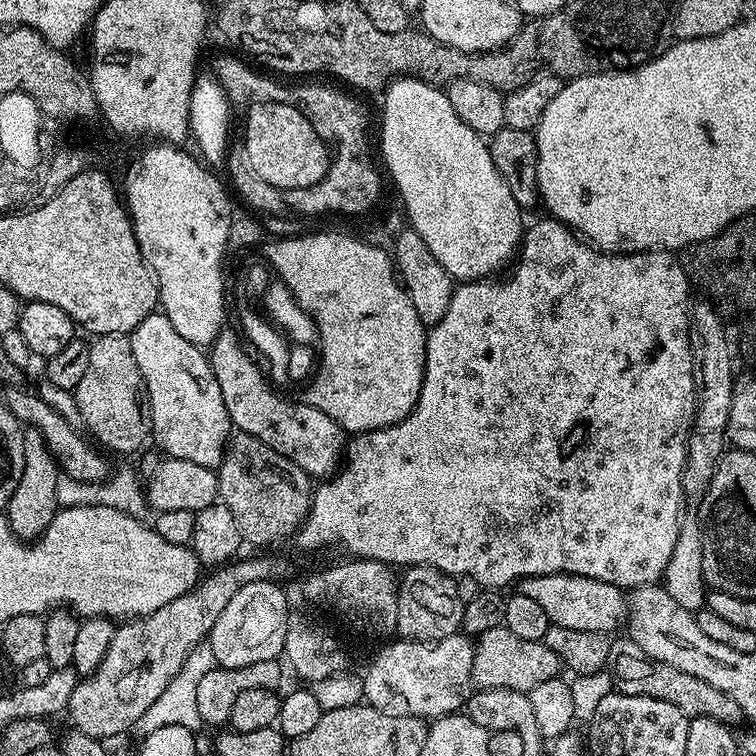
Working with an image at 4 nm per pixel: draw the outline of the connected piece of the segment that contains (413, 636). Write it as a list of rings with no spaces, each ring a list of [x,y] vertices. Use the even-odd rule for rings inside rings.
[[[418,564],[407,569],[405,576],[398,580],[398,622],[396,632],[403,639],[417,640],[423,644],[435,644],[447,636],[457,635],[461,631],[464,600],[456,589],[457,581],[437,568]]]

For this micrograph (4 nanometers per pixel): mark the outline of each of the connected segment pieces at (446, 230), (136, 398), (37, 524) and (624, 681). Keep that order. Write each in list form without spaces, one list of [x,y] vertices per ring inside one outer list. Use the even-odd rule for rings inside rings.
[[[401,76],[383,89],[383,96],[380,152],[404,199],[402,208],[407,223],[415,232],[422,234],[422,242],[430,246],[434,258],[442,262],[453,281],[467,282],[495,277],[501,271],[499,268],[517,255],[526,220],[520,217],[523,216],[522,210],[518,202],[514,202],[510,186],[506,186],[502,174],[498,174],[498,166],[494,166],[494,158],[490,158],[485,137],[470,130],[470,126],[466,126],[466,122],[454,114],[454,106],[450,106],[450,98],[443,87],[427,84],[425,80],[417,80],[414,76]]]
[[[98,336],[88,344],[88,353],[90,363],[75,391],[79,419],[84,420],[83,427],[109,453],[136,452],[152,436],[152,411],[142,370],[138,370],[138,362],[134,362],[131,339],[128,336]]]
[[[28,426],[24,428],[24,449],[22,450],[22,478],[18,478],[18,486],[14,486],[14,494],[10,494],[10,502],[6,515],[14,534],[25,542],[31,542],[41,536],[50,526],[60,508],[58,502],[58,482],[61,478],[59,464],[52,451],[48,449],[46,438],[38,429]]]
[[[612,640],[606,671],[612,676],[613,689],[627,696],[645,696],[670,702],[670,706],[678,706],[678,710],[682,710],[682,714],[689,718],[705,716],[729,726],[736,726],[742,720],[740,708],[730,698],[726,698],[722,690],[710,686],[710,682],[702,682],[702,678],[694,678],[694,674],[686,674],[674,666],[666,666],[666,662],[658,662],[658,658],[650,658],[650,654],[646,654],[646,650],[639,648],[633,640]]]

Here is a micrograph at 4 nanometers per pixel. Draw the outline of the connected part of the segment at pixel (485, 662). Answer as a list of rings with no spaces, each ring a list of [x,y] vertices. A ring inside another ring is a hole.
[[[503,626],[483,632],[475,645],[472,683],[477,689],[501,688],[530,693],[534,686],[555,680],[562,672],[558,654],[554,654],[554,650],[550,650],[550,646],[546,646],[543,640],[526,642],[510,634],[510,630]]]

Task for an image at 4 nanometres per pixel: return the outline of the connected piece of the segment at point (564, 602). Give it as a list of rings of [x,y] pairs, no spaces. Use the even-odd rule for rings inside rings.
[[[542,574],[525,576],[518,584],[519,595],[531,598],[546,614],[549,624],[566,626],[566,630],[594,630],[595,632],[615,633],[616,627],[625,623],[628,614],[628,602],[625,589],[610,582],[598,582],[598,578],[571,576],[570,574]]]

